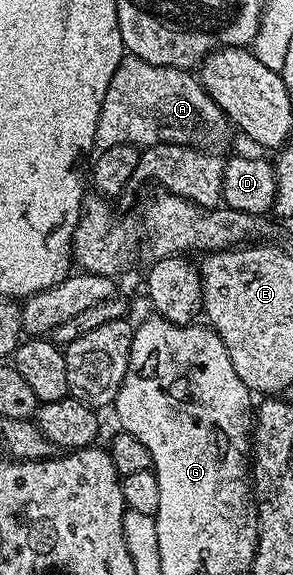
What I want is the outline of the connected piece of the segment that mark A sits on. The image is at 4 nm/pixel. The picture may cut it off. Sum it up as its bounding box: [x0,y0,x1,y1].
[95,55,233,151]

